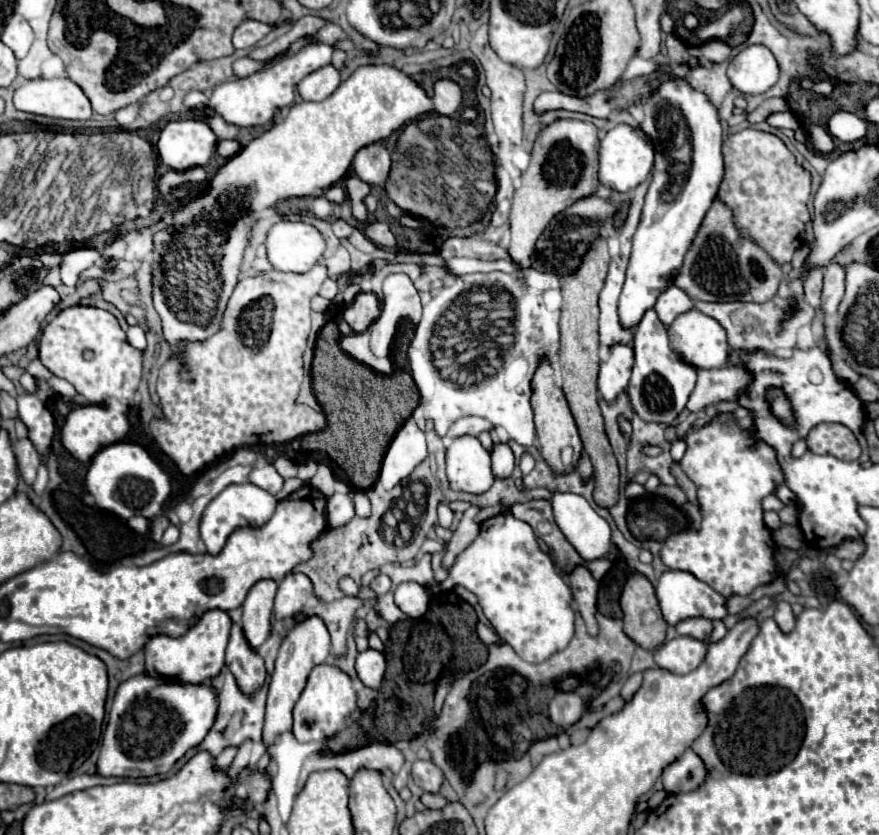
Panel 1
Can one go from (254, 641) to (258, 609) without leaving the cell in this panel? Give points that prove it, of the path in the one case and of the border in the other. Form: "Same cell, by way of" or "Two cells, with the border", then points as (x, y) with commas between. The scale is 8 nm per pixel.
Same cell, by way of (264, 625)

